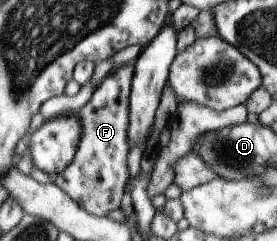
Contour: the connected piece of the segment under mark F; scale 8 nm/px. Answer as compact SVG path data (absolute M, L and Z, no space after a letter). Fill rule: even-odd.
M133 63L117 66L95 88L89 102L74 114L82 130L77 152L71 164L52 179L75 204L93 216L107 216L109 211L118 209L130 179L127 158L130 152L128 130L133 75Z

